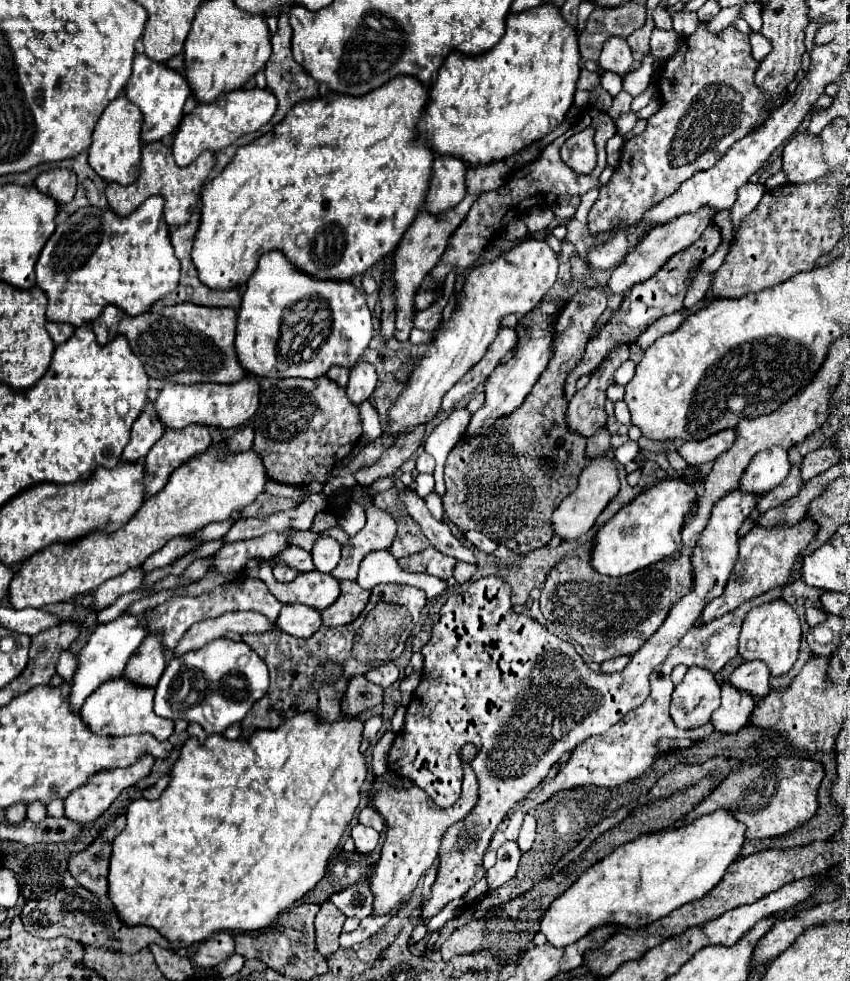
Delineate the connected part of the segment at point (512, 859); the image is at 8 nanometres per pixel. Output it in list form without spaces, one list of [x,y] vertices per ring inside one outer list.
[[[505,841],[497,849],[497,863],[487,871],[489,889],[503,887],[507,881],[511,881],[515,877],[515,873],[517,873],[519,859],[521,859],[521,851],[519,851],[517,843]]]

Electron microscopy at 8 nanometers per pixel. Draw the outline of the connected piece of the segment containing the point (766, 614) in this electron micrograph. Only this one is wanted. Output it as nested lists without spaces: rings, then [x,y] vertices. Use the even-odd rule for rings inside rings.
[[[775,599],[767,605],[755,607],[743,621],[739,637],[739,655],[743,657],[743,661],[755,661],[755,659],[763,661],[769,667],[771,677],[781,677],[789,673],[793,663],[797,661],[799,643],[801,643],[801,627],[797,613],[783,599]]]

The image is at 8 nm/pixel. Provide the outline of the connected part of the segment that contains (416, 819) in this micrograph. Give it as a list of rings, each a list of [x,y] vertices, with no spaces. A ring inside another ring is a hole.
[[[467,745],[463,749],[465,775],[463,775],[461,797],[455,801],[455,805],[451,805],[447,809],[437,809],[435,803],[415,785],[411,785],[407,789],[395,789],[395,787],[383,785],[383,789],[373,797],[375,809],[383,815],[383,819],[387,823],[385,845],[381,851],[381,859],[375,865],[375,877],[371,879],[371,889],[375,895],[373,915],[385,915],[387,911],[397,911],[399,903],[411,897],[421,875],[437,859],[441,837],[447,831],[447,827],[465,819],[465,815],[475,807],[475,803],[479,799],[479,785],[477,785],[475,773],[469,767],[469,759],[475,755],[473,751],[475,749],[471,745]]]

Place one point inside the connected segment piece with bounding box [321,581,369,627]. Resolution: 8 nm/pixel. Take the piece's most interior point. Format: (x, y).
(352, 601)

